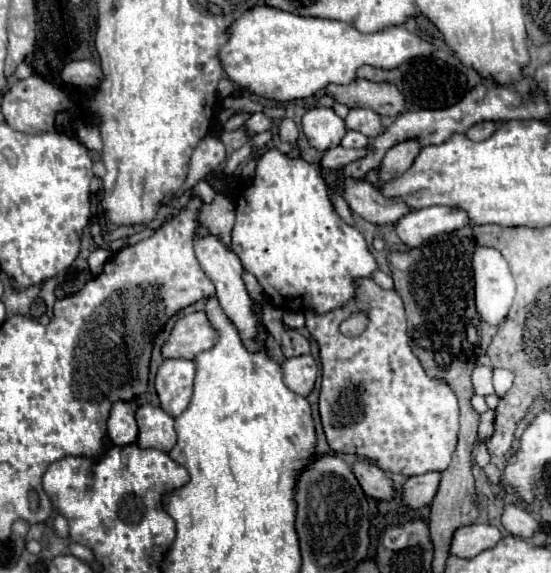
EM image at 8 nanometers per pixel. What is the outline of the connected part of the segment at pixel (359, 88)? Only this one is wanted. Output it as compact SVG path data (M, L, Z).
M356 78L350 84L328 84L328 96L348 108L370 108L380 116L396 118L404 112L404 96L392 82L372 82Z

